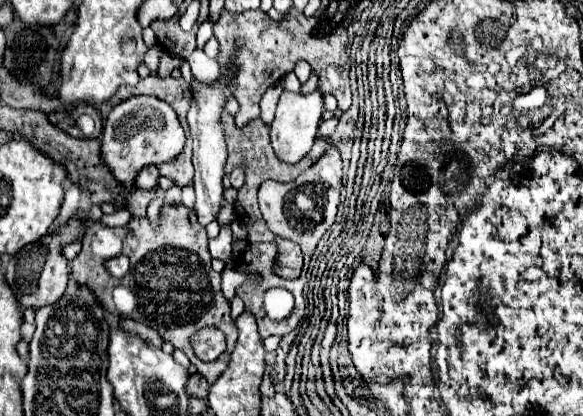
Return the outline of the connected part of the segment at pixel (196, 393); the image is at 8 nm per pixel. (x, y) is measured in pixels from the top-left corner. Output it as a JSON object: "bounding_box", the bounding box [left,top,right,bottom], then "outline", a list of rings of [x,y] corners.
{"bounding_box":[187,373,209,399],"outline":[[[195,373],[195,375],[189,377],[189,385],[187,385],[187,389],[189,389],[189,393],[191,393],[193,397],[205,399],[207,393],[209,393],[209,383],[205,381],[205,377],[199,377],[199,373]]]}

